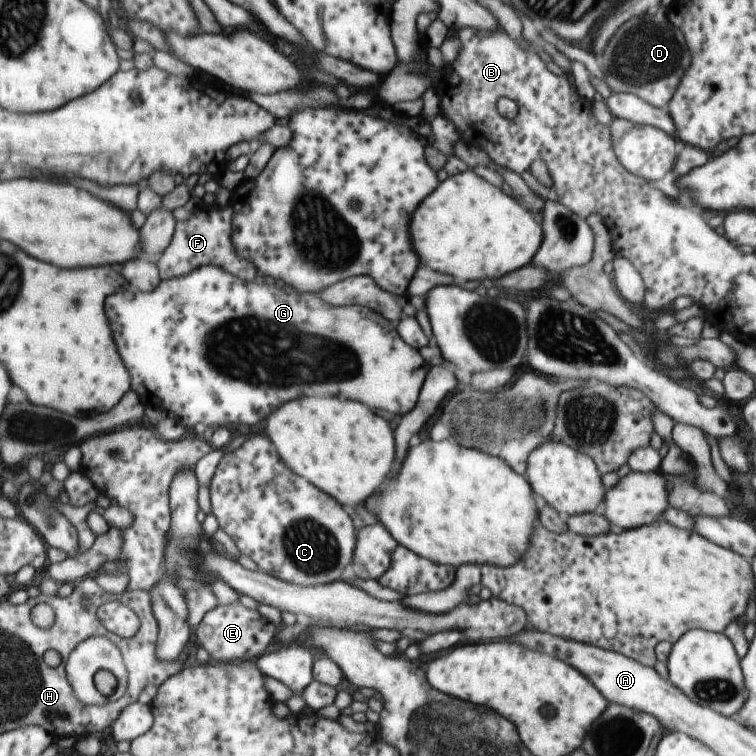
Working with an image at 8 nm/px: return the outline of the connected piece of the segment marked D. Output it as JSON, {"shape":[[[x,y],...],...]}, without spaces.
{"shape":[[[657,6],[653,14],[643,14],[637,18],[629,18],[623,22],[609,38],[609,46],[605,45],[604,53],[599,57],[599,66],[603,72],[603,80],[611,93],[631,93],[647,104],[666,109],[677,91],[677,84],[689,68],[691,56],[685,46],[683,34],[665,16],[665,8]]]}

